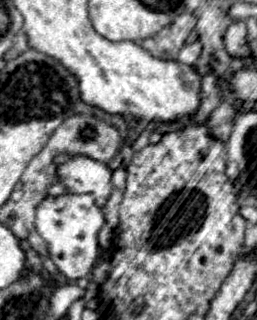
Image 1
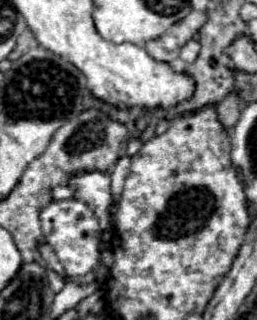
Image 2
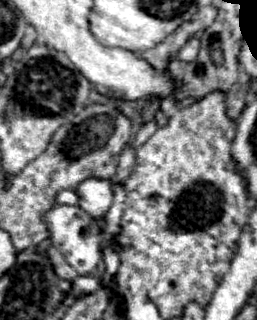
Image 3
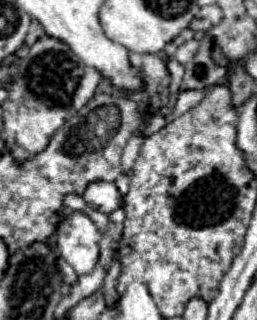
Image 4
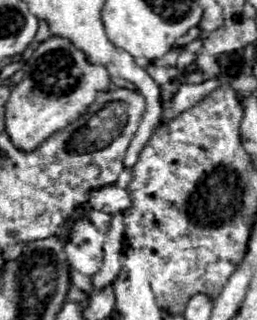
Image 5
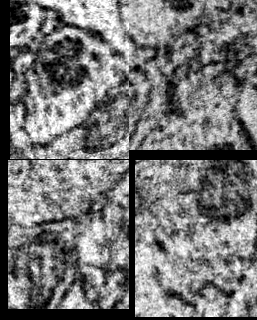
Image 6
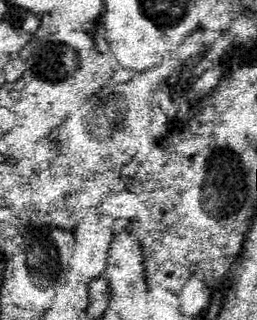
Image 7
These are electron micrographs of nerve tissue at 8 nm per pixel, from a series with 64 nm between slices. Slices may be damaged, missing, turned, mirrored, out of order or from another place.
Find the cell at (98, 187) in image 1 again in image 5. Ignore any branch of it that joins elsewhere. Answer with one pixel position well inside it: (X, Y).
(111, 199)

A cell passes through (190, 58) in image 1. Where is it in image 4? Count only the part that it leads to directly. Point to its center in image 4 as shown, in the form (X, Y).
(188, 50)

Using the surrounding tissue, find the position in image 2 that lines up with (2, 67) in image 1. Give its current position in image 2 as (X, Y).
(2, 68)

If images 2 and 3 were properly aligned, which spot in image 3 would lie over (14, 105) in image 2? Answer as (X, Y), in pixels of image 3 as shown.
(11, 106)

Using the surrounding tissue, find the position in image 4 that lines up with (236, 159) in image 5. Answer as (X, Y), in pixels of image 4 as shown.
(236, 157)

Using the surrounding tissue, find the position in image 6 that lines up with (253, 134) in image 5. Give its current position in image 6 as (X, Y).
(244, 120)

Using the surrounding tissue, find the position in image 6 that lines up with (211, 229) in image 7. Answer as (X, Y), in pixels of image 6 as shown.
(217, 230)

